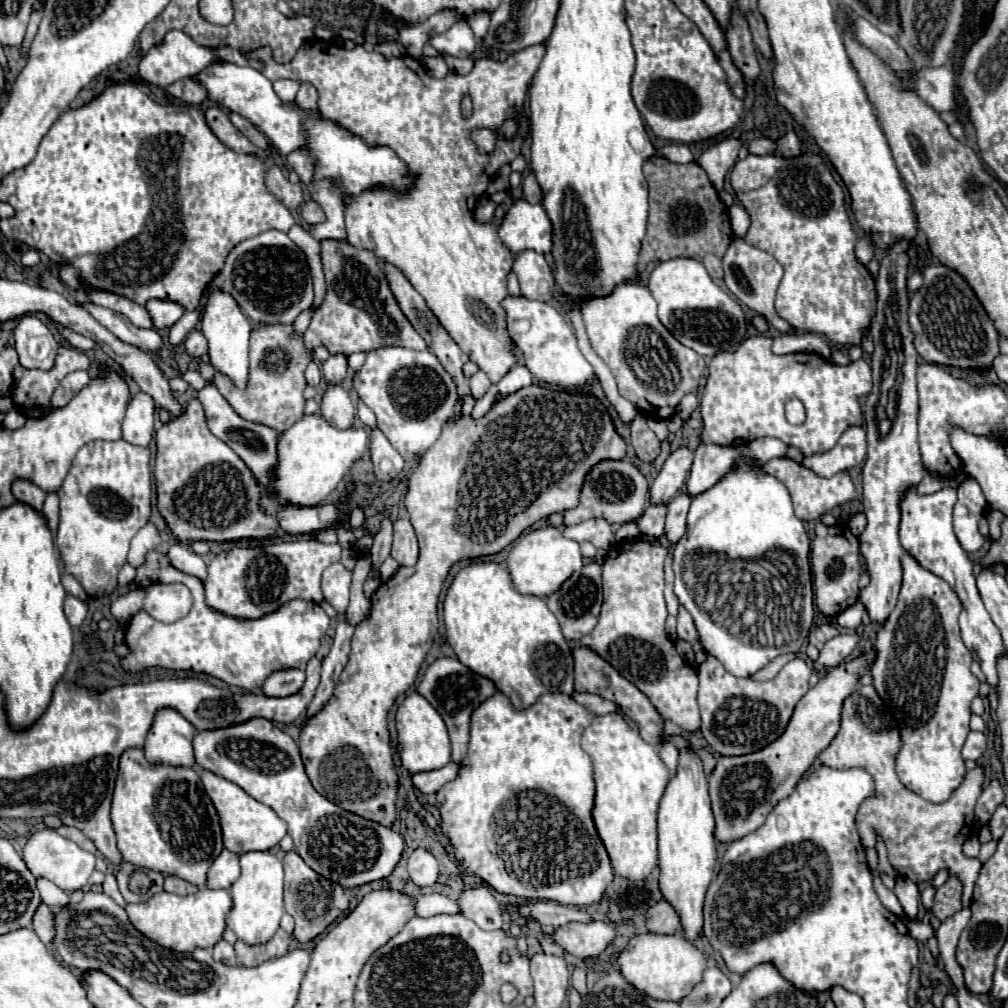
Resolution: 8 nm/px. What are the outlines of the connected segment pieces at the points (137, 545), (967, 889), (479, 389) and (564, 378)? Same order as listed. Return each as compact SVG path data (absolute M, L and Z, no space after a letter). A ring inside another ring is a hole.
M148 523L132 539L130 553L128 553L128 563L132 567L140 567L144 563L146 553L152 551L152 549L156 549L158 543L160 543L160 533L158 533L158 529L152 523Z
M868 685L868 687L860 687L844 701L842 727L838 735L834 737L834 741L828 745L828 749L820 753L818 759L822 761L822 765L830 769L858 767L872 775L874 795L870 795L870 799L862 803L862 807L858 809L858 817L856 817L856 825L858 825L864 847L874 847L876 833L880 833L886 843L888 859L894 871L900 877L912 879L914 883L932 881L940 869L946 869L948 875L956 875L960 879L962 905L968 907L972 899L972 887L978 879L978 871L982 863L978 859L964 857L962 843L966 841L964 839L966 829L968 829L968 835L974 829L974 805L982 793L984 767L976 763L976 767L966 773L964 801L946 801L946 803L934 805L930 801L924 801L920 795L908 791L900 783L894 771L894 761L896 761L900 747L902 747L902 741L898 735L898 725L892 727L892 721L888 721L884 715L884 705L882 705L880 695L876 693L872 685Z
M482 371L474 373L474 375L470 377L470 393L472 393L472 397L474 397L474 399L480 399L480 397L488 391L490 385L492 385L490 379L488 379Z
M512 295L502 301L502 307L506 309L508 333L520 349L524 365L530 369L534 379L538 379L538 383L546 383L550 387L558 387L564 391L576 391L584 389L596 377L592 365L584 359L576 345L572 327L558 309L542 301L530 301L526 297Z

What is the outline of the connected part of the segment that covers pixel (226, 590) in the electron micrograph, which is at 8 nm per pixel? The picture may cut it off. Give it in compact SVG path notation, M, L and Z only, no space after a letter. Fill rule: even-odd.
M314 539L284 541L248 549L234 547L230 551L222 551L208 565L208 577L204 581L206 601L216 611L248 619L272 613L290 599L320 603L322 571L334 561L340 561L340 551L340 545L324 545Z

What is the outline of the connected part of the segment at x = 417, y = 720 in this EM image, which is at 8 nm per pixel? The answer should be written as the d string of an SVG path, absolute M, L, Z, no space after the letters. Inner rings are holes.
M414 691L406 695L406 699L396 711L396 727L398 727L398 749L400 749L402 765L410 773L432 771L450 763L450 739L446 725L440 713L420 693Z

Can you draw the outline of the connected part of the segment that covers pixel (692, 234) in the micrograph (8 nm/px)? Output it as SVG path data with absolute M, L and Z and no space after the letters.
M654 155L644 165L644 177L650 191L650 215L638 269L644 271L648 263L662 263L674 257L692 257L704 263L712 279L722 279L722 255L732 243L734 233L730 229L726 205L720 201L706 171L696 161L678 165Z

